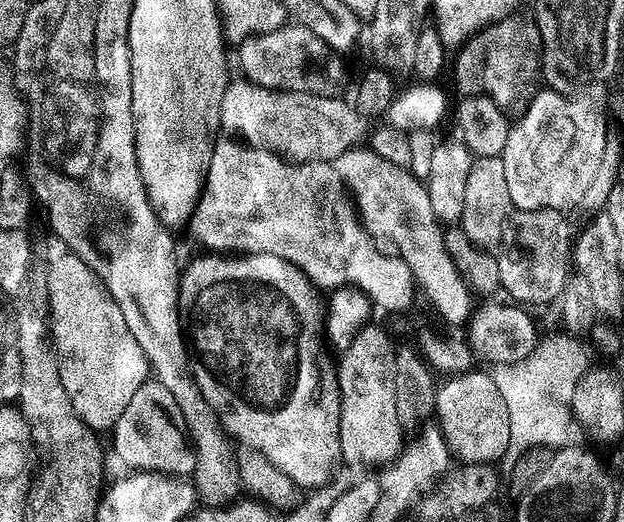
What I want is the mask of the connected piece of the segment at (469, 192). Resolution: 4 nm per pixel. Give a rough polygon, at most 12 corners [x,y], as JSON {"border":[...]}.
{"border":[[474,158],[460,229],[523,307],[562,297],[572,230]]}

